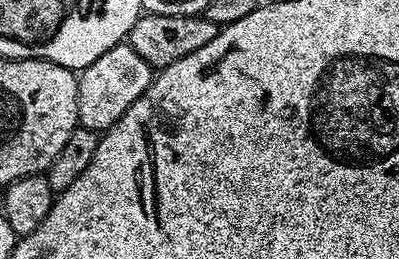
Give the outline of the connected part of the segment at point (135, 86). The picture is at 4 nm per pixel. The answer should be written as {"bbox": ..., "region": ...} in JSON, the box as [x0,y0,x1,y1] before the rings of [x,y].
{"bbox":[77,44,153,132],"region":[[[120,44],[109,48],[93,64],[89,64],[78,75],[79,91],[77,92],[77,112],[79,113],[79,126],[84,130],[102,132],[109,129],[121,116],[125,116],[133,100],[140,98],[149,88],[153,77],[153,67],[137,52],[133,52],[130,44]]]}

